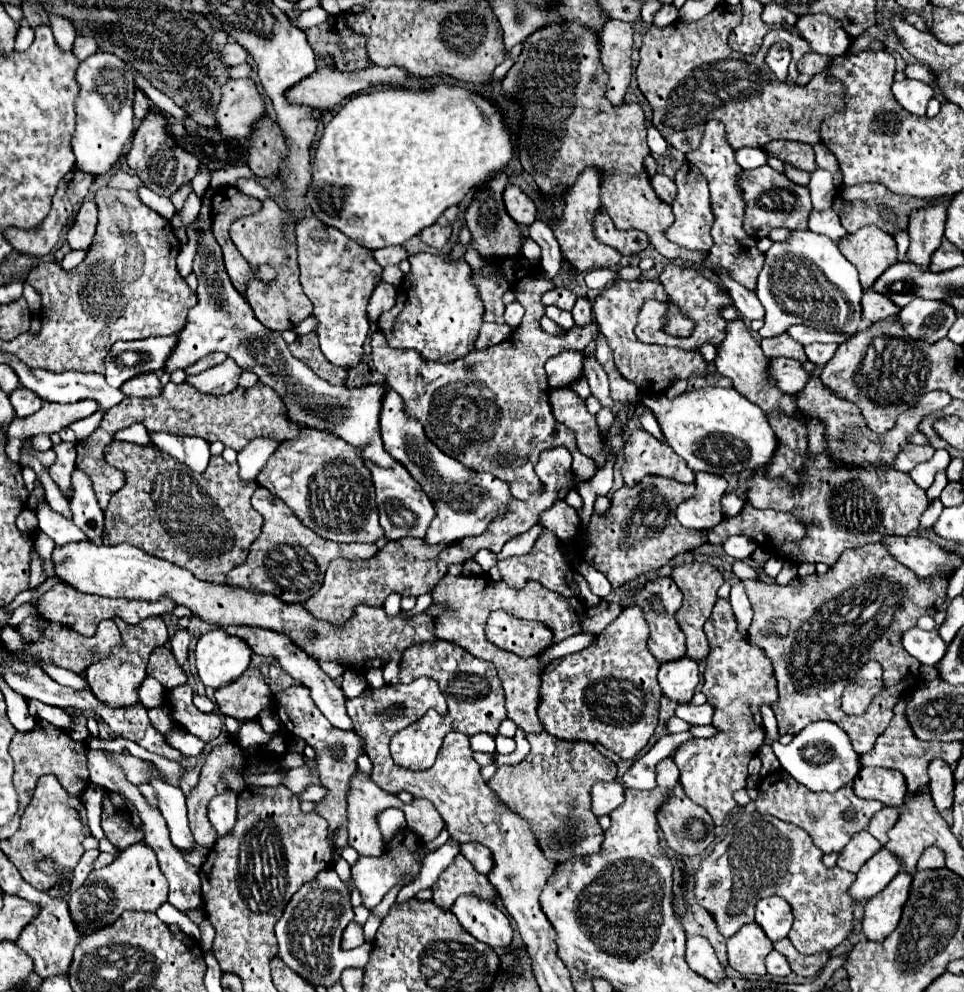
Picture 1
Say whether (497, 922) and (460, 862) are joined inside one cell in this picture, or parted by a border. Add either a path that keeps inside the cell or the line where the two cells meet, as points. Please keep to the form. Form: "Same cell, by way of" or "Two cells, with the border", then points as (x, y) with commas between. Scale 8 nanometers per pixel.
Two cells, with the border (451, 909), (451, 907), (454, 905), (454, 902), (461, 895), (464, 894), (472, 893), (475, 894), (477, 897), (485, 898), (489, 901), (494, 901)

